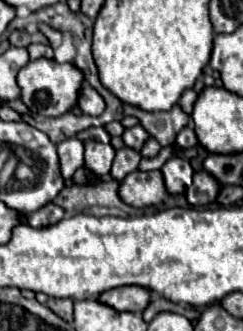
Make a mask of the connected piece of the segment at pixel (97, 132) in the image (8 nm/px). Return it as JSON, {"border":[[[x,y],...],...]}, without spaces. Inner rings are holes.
{"border":[[[93,127],[93,129],[81,131],[81,133],[77,135],[77,139],[81,139],[81,141],[85,141],[85,139],[97,139],[97,141],[101,141],[101,143],[109,143],[109,141],[111,141],[111,135],[107,133],[105,127]]]}

